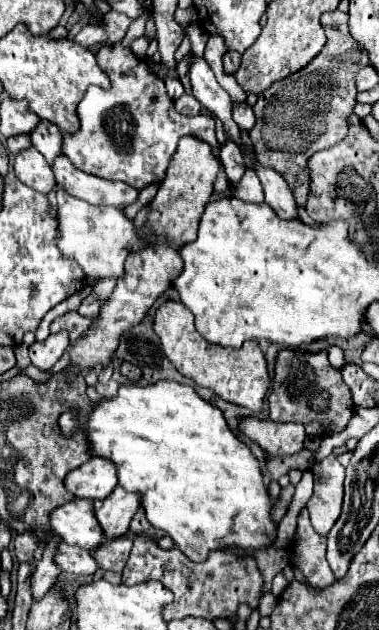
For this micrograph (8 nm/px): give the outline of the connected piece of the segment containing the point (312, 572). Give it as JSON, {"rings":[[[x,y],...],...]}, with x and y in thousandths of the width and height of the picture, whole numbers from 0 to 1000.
{"rings":[[[799,806],[789,816],[784,835],[784,860],[768,870],[768,886],[784,905],[799,908],[821,930],[873,930],[884,924],[884,911],[873,911],[873,898],[858,886],[863,854],[836,848],[815,829],[815,816]]]}

